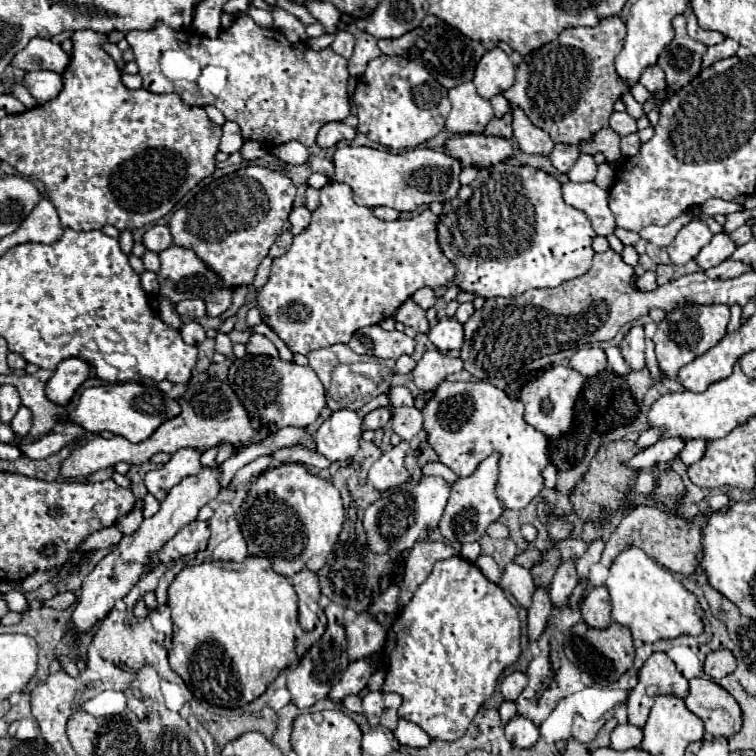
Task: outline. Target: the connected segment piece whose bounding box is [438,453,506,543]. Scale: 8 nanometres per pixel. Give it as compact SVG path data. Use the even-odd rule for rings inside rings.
M492 453L488 455L472 475L468 477L460 477L452 489L450 489L450 499L448 505L444 509L444 515L440 519L440 533L444 535L446 541L454 543L472 543L478 541L482 535L486 535L486 529L490 523L498 521L502 517L502 513L506 511L504 503L500 503L500 499L496 497L496 477L498 477L498 463L500 463L500 453Z

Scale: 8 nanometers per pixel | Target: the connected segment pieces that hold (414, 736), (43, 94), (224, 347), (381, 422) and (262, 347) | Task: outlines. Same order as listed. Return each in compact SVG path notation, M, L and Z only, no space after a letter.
M404 719L398 721L398 729L394 731L394 737L398 739L400 745L408 745L408 747L424 747L432 741L424 729L420 729L416 723L410 723Z
M52 71L26 73L22 83L32 93L32 97L36 97L38 103L46 103L62 91L62 75L52 73Z
M218 331L218 335L216 335L216 351L218 353L224 353L224 355L232 355L232 341L230 341L230 337L226 335L226 333L222 333L222 331Z
M378 407L364 417L364 429L382 429L392 417L392 407Z
M252 333L248 343L246 343L246 351L252 353L252 355L270 355L270 357L278 357L278 349L276 345L264 337L264 335L258 335L258 333Z

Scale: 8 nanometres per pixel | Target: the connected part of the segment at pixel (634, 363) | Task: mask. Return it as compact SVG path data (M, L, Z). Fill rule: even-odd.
M632 325L630 331L624 335L622 343L620 343L620 351L622 357L626 359L626 363L630 365L630 369L644 369L644 345L646 345L646 337L644 337L644 327L642 325Z

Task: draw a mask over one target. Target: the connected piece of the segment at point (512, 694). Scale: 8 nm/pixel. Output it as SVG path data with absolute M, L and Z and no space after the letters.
M514 671L510 677L504 677L504 681L502 681L502 685L500 685L500 691L502 691L504 699L516 701L516 697L524 691L526 683L528 683L526 673L522 673L522 671Z

